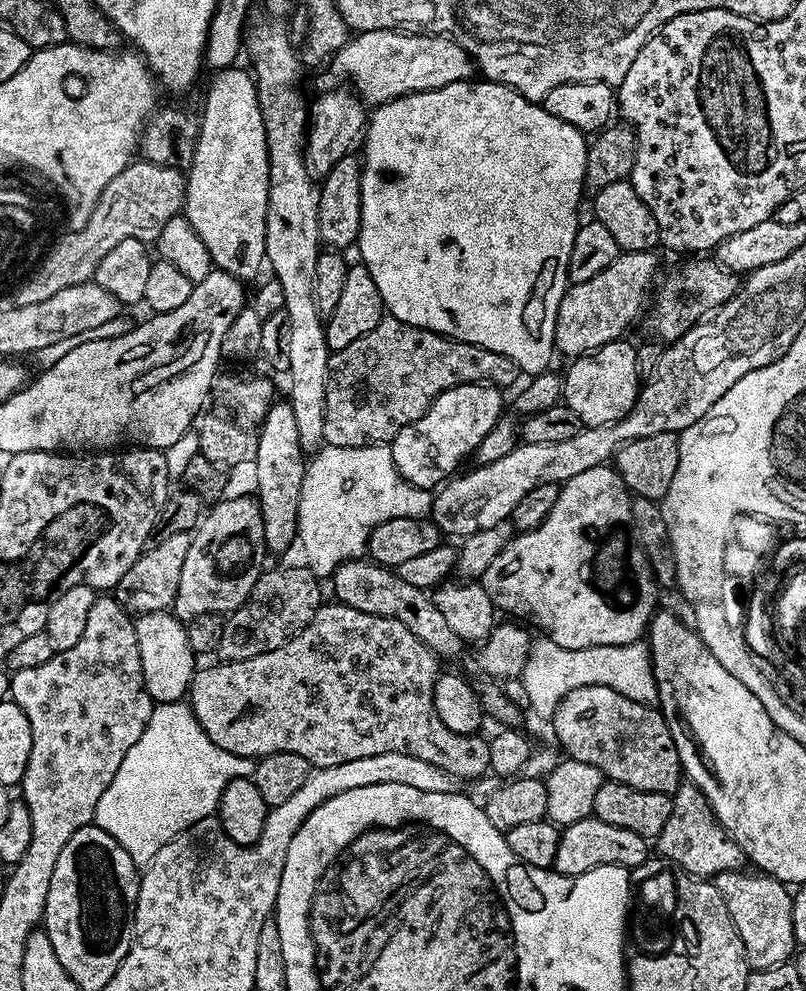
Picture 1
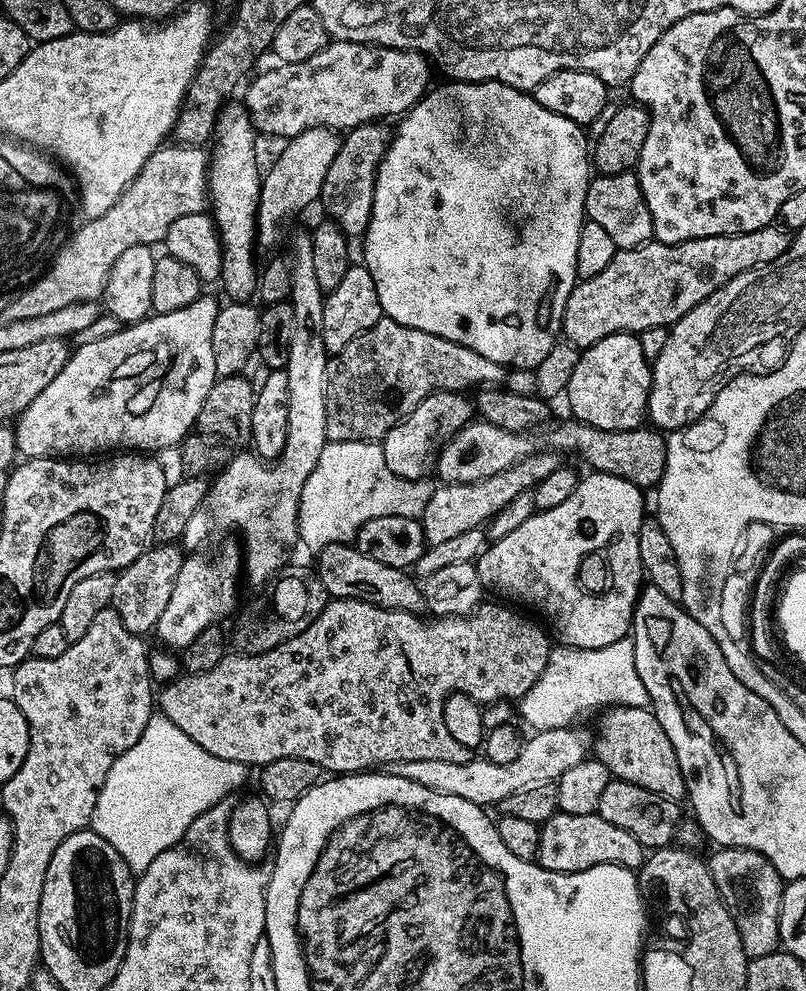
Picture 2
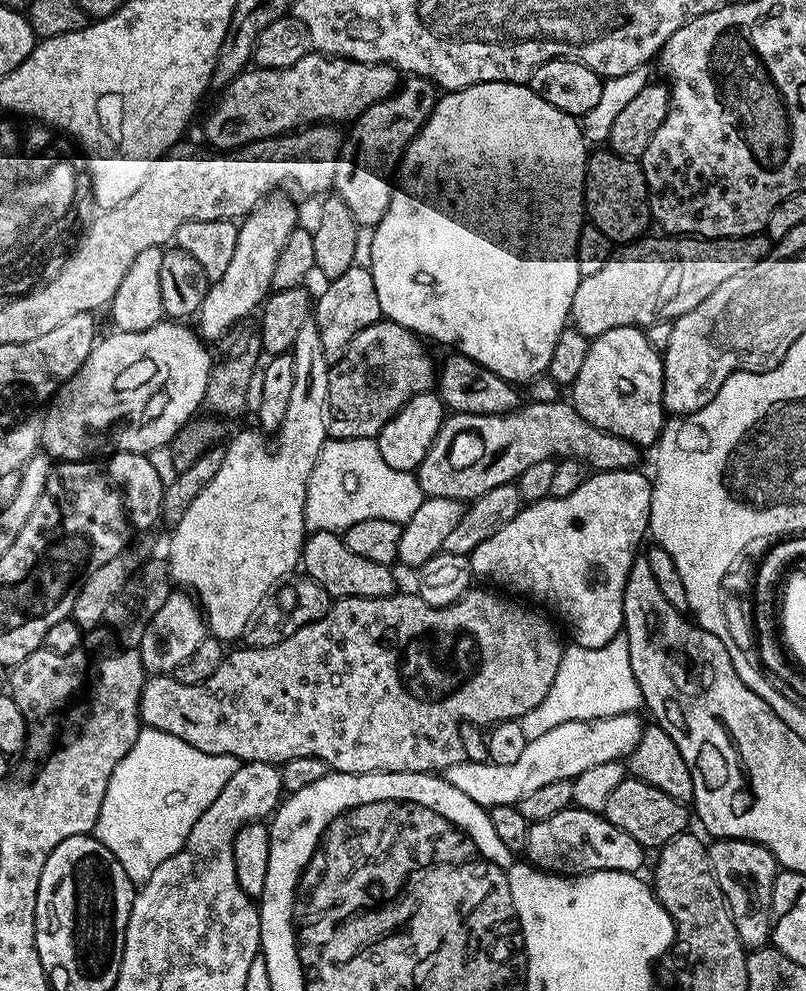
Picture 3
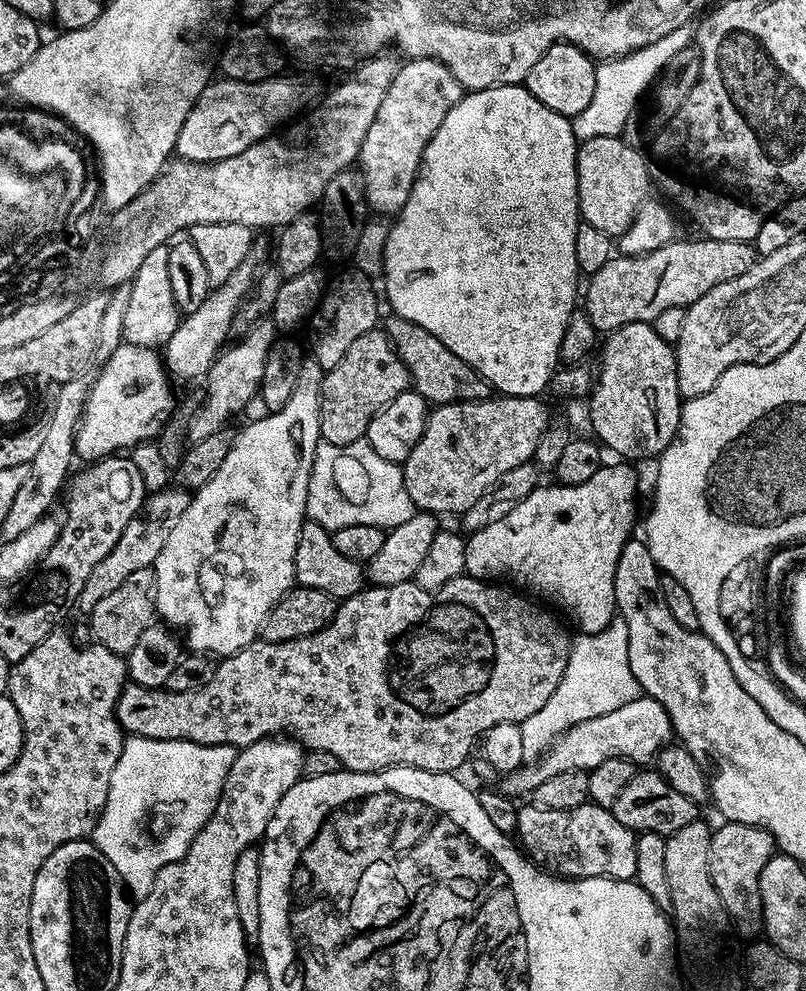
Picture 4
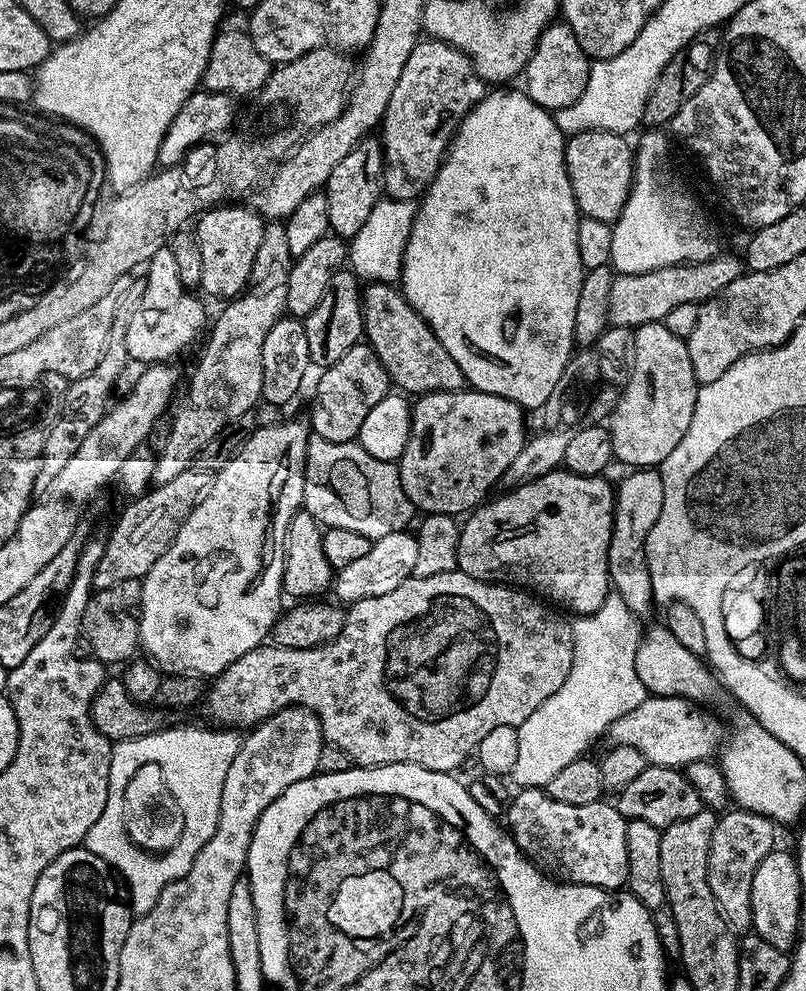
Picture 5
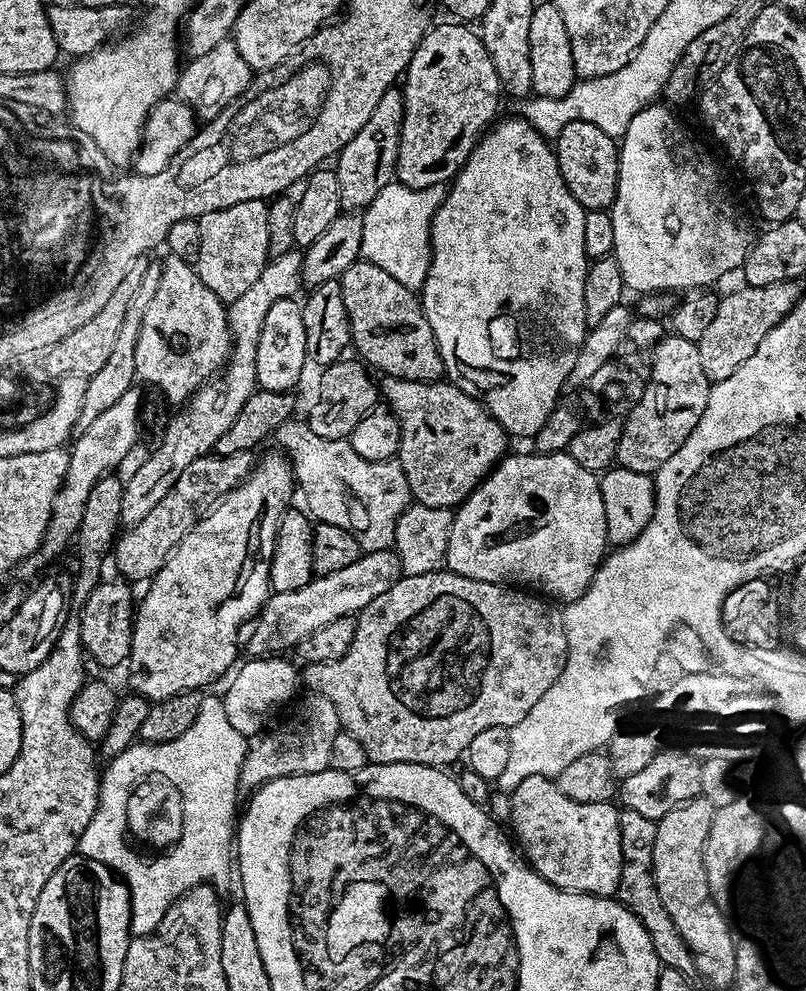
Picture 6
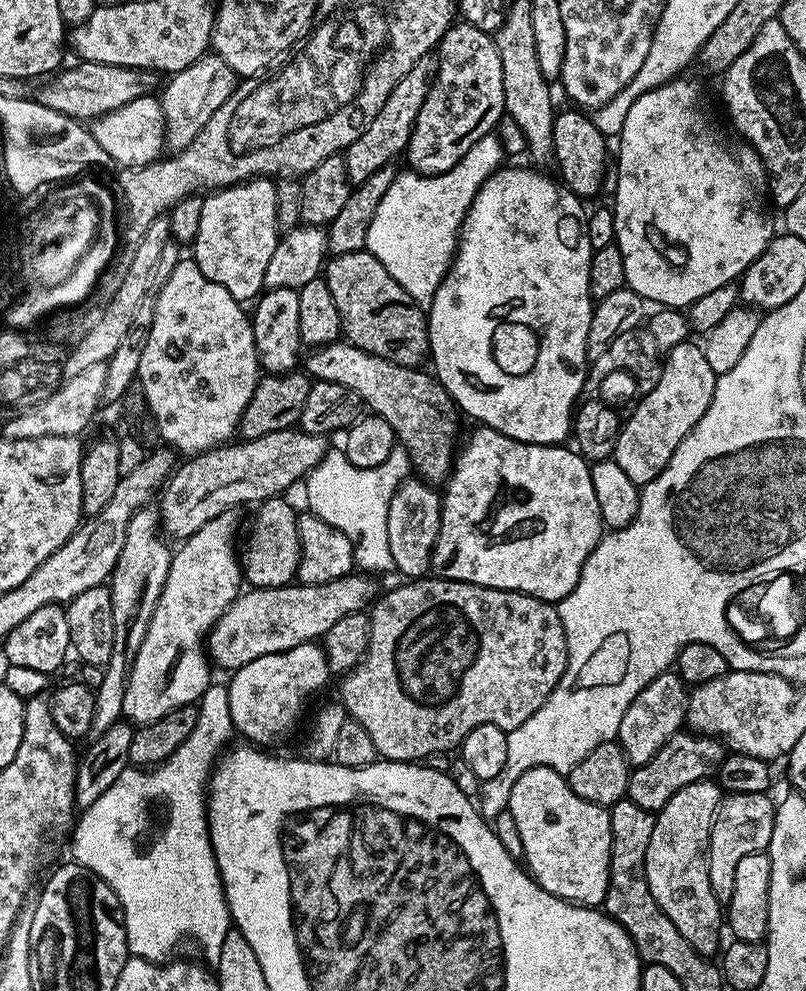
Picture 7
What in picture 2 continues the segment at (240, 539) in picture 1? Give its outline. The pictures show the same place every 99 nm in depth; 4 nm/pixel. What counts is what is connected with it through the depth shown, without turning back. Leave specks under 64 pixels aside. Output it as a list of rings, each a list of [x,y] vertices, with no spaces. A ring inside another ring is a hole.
[[[233,540],[214,549],[209,556],[185,555],[182,570],[178,570],[178,579],[174,581],[174,590],[154,629],[154,636],[164,643],[161,645],[165,649],[183,650],[202,634],[202,630],[224,622],[228,615],[231,617],[237,611],[236,583],[242,580],[242,548]]]

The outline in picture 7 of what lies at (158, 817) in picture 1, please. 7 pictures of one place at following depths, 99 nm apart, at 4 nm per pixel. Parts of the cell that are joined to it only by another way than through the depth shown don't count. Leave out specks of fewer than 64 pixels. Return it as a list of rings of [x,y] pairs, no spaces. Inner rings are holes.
[[[209,683],[208,689],[200,695],[198,707],[198,722],[190,738],[186,738],[186,742],[182,742],[182,746],[178,746],[170,758],[147,770],[139,766],[125,766],[122,774],[118,774],[118,782],[114,782],[114,786],[110,786],[110,790],[106,790],[106,794],[94,802],[94,806],[79,813],[70,833],[71,859],[86,866],[86,870],[94,870],[94,874],[98,874],[98,878],[102,878],[102,882],[114,890],[120,903],[128,951],[132,956],[143,960],[167,961],[180,940],[189,936],[204,947],[203,959],[214,966],[218,962],[218,953],[222,951],[222,942],[229,928],[233,927],[216,865],[216,851],[212,849],[206,803],[206,789],[218,760],[216,751],[234,736],[227,687],[223,683]]]

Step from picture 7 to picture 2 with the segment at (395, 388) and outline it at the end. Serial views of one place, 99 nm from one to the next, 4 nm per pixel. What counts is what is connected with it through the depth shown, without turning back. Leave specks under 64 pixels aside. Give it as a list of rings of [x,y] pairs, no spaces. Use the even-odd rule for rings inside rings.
[[[567,418],[561,424],[553,423],[547,429],[547,447],[553,452],[567,454],[577,452],[593,472],[609,472],[612,476],[626,478],[642,490],[655,489],[666,470],[667,443],[659,431],[648,426],[634,430],[599,432],[594,426],[582,424],[575,418]],[[473,422],[465,426],[462,430],[458,430],[451,436],[445,443],[444,447],[440,450],[440,455],[436,457],[436,467],[434,469],[435,475],[440,475],[439,478],[443,483],[446,484],[465,484],[466,482],[478,482],[482,478],[490,478],[494,474],[498,474],[502,470],[506,470],[510,466],[514,466],[519,460],[522,459],[523,456],[530,456],[533,452],[537,451],[538,444],[536,444],[535,435],[532,434],[521,434],[519,432],[507,432],[506,430],[502,430],[498,426],[494,426],[493,424],[486,424],[483,422]],[[553,427],[553,428],[552,428]],[[552,428],[552,429],[551,429]]]

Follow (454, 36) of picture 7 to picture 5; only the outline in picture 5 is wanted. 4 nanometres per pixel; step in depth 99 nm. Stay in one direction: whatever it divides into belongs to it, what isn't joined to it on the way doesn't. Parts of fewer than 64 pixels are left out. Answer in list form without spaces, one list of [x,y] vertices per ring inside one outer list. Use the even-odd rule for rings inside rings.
[[[424,38],[416,43],[410,58],[406,58],[406,66],[402,66],[402,75],[394,86],[394,94],[390,94],[390,102],[386,106],[382,127],[378,132],[378,139],[384,145],[383,195],[387,199],[415,201],[423,196],[438,174],[440,164],[448,153],[448,146],[464,120],[464,115],[478,101],[483,100],[485,95],[485,80],[474,70],[470,58],[462,50],[458,50],[453,44],[431,38]]]

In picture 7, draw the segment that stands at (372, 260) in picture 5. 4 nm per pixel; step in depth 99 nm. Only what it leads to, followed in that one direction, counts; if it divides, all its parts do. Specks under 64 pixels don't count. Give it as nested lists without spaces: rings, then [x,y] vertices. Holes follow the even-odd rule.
[[[489,134],[470,146],[468,152],[460,159],[458,172],[456,168],[451,168],[436,176],[421,176],[418,172],[404,170],[404,173],[389,188],[383,189],[384,197],[382,202],[378,202],[378,210],[374,210],[374,218],[370,222],[366,251],[374,254],[374,258],[378,258],[378,262],[382,262],[382,266],[386,266],[386,270],[390,270],[394,282],[398,282],[398,286],[402,286],[402,290],[406,290],[406,294],[410,294],[410,298],[417,304],[431,305],[438,286],[444,280],[444,275],[452,267],[456,255],[454,242],[460,239],[462,213],[470,210],[470,206],[474,202],[478,190],[486,182],[486,178],[501,167],[503,160],[500,159],[503,156],[504,148],[500,145],[499,138],[496,137],[496,134]]]

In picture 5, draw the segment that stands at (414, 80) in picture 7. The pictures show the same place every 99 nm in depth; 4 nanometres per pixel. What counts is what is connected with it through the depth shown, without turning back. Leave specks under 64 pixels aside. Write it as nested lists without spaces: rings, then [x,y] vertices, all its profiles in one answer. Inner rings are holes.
[[[369,134],[363,136],[358,146],[354,146],[354,150],[350,150],[350,154],[338,162],[338,166],[334,166],[328,183],[322,189],[330,214],[331,231],[345,238],[358,234],[366,218],[370,218],[370,210],[374,210],[374,206],[382,199],[383,190],[384,145],[375,135]]]

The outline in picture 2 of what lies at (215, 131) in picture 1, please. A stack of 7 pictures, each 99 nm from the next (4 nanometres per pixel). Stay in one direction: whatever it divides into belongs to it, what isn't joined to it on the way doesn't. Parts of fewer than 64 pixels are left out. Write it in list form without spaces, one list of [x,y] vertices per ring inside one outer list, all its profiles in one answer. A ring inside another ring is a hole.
[[[230,102],[224,106],[219,114],[215,137],[216,146],[209,159],[208,192],[210,210],[223,246],[219,281],[231,301],[247,303],[257,293],[259,283],[256,224],[262,168],[258,166],[256,154],[258,133],[243,103]]]

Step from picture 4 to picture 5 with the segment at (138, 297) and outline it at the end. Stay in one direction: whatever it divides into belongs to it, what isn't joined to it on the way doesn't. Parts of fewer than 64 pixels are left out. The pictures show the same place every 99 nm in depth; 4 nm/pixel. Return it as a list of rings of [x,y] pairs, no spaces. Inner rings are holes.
[[[165,246],[156,251],[148,260],[146,271],[148,273],[142,276],[146,282],[146,290],[142,290],[142,302],[136,304],[130,326],[126,330],[128,359],[135,363],[137,360],[140,366],[167,364],[175,361],[179,352],[186,351],[196,339],[199,341],[205,335],[205,301],[195,291],[182,286],[171,247]]]

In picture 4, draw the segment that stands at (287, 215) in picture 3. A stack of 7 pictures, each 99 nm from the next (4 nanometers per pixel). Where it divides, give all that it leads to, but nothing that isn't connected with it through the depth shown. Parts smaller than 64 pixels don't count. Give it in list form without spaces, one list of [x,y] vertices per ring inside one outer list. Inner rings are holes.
[[[245,262],[226,278],[226,282],[215,285],[212,292],[198,306],[198,310],[187,313],[181,319],[180,324],[174,330],[174,334],[169,338],[167,344],[162,349],[162,359],[164,367],[173,377],[180,380],[196,380],[207,377],[210,366],[216,361],[226,341],[229,339],[231,319],[240,302],[242,302],[247,290],[251,287],[254,279],[251,263]]]

